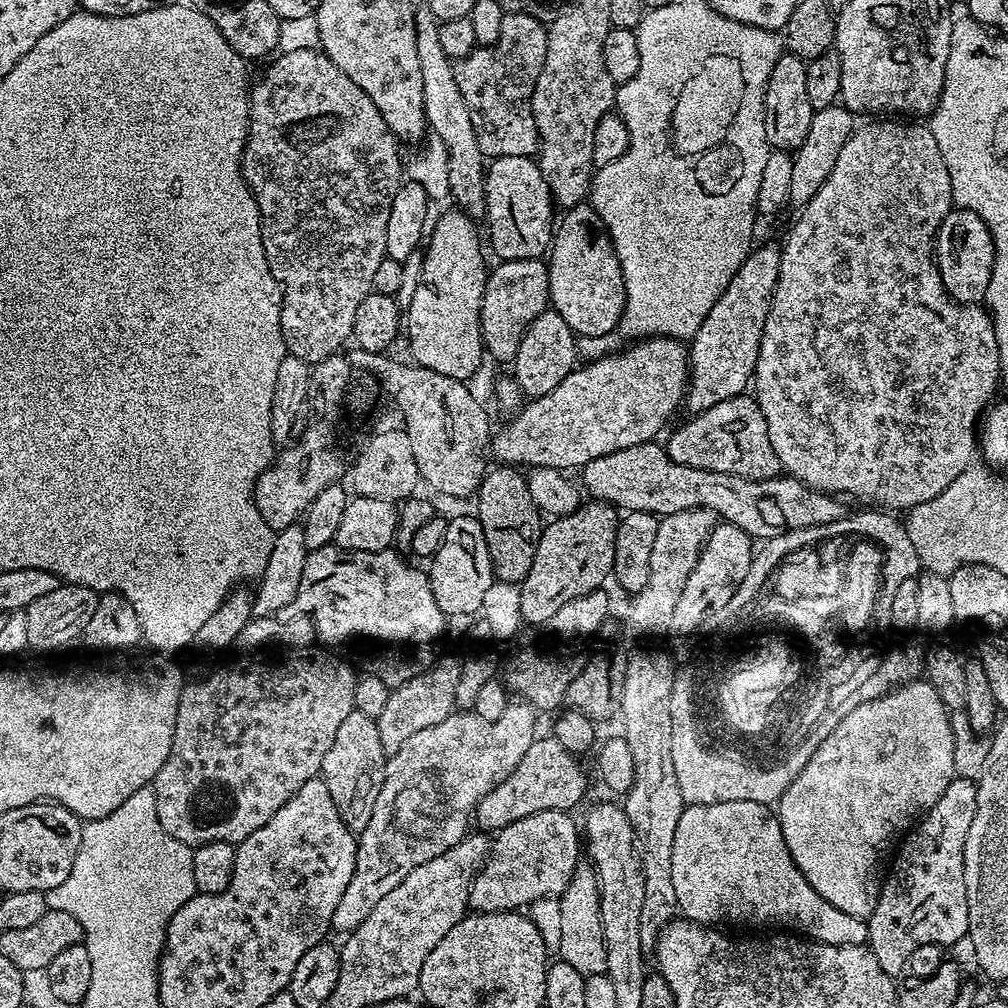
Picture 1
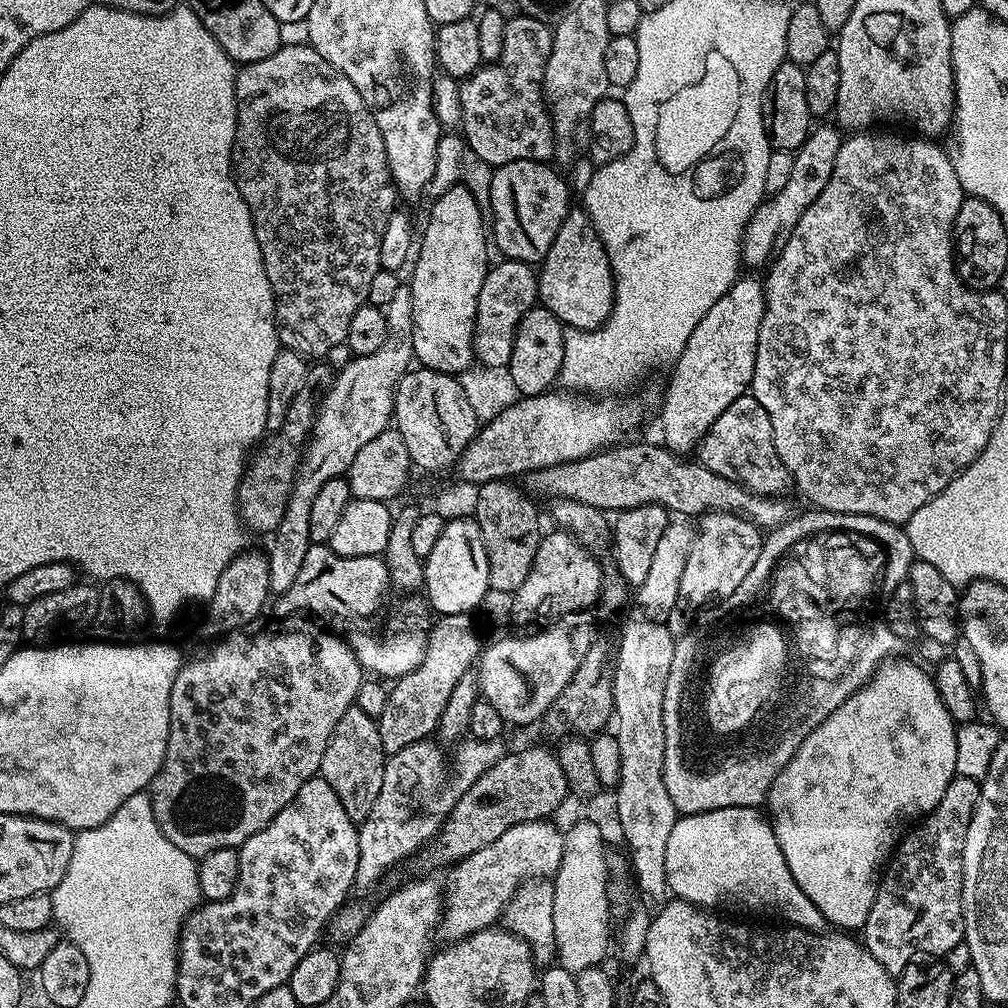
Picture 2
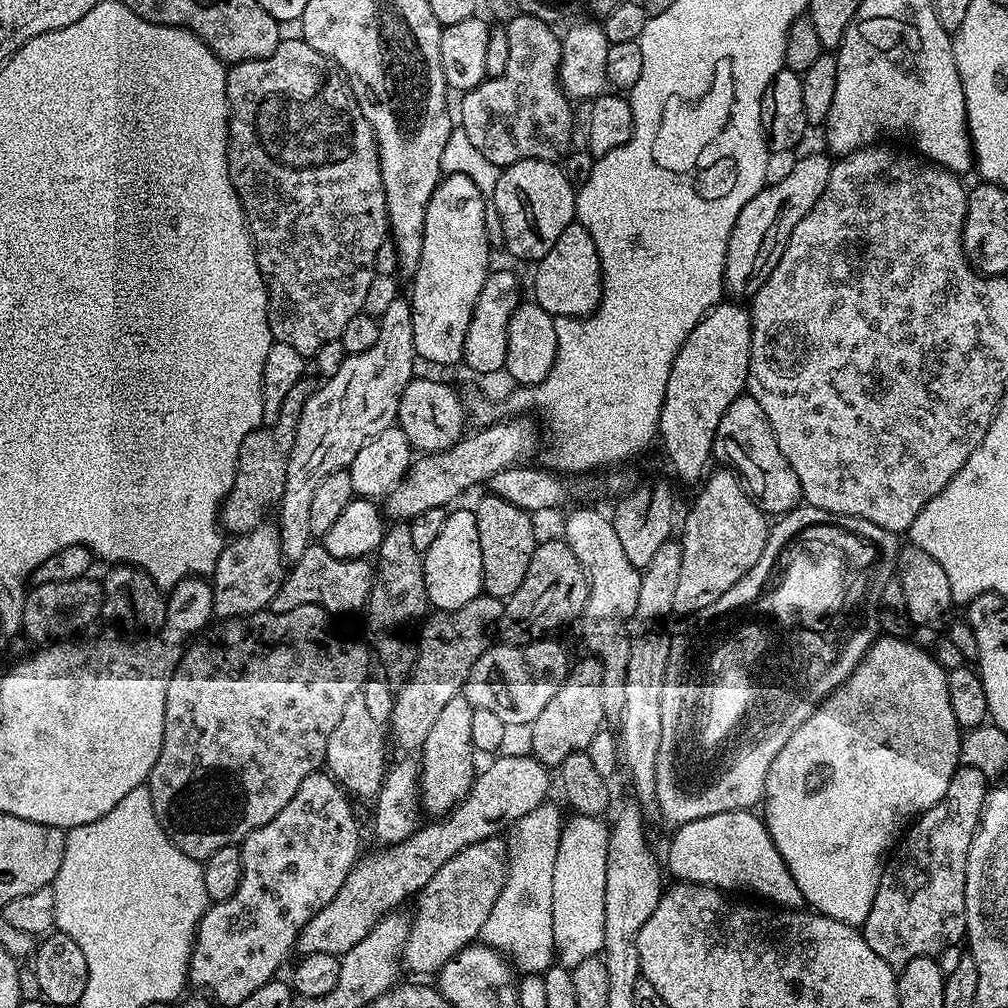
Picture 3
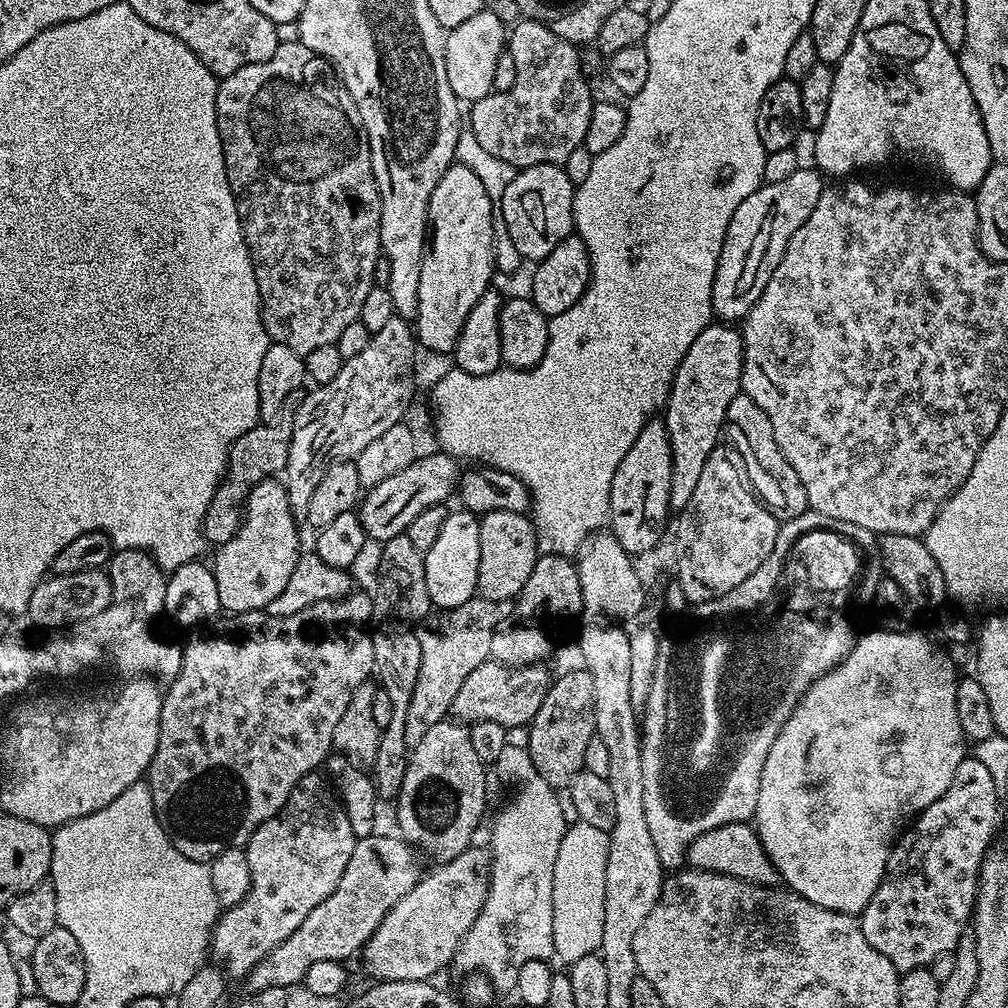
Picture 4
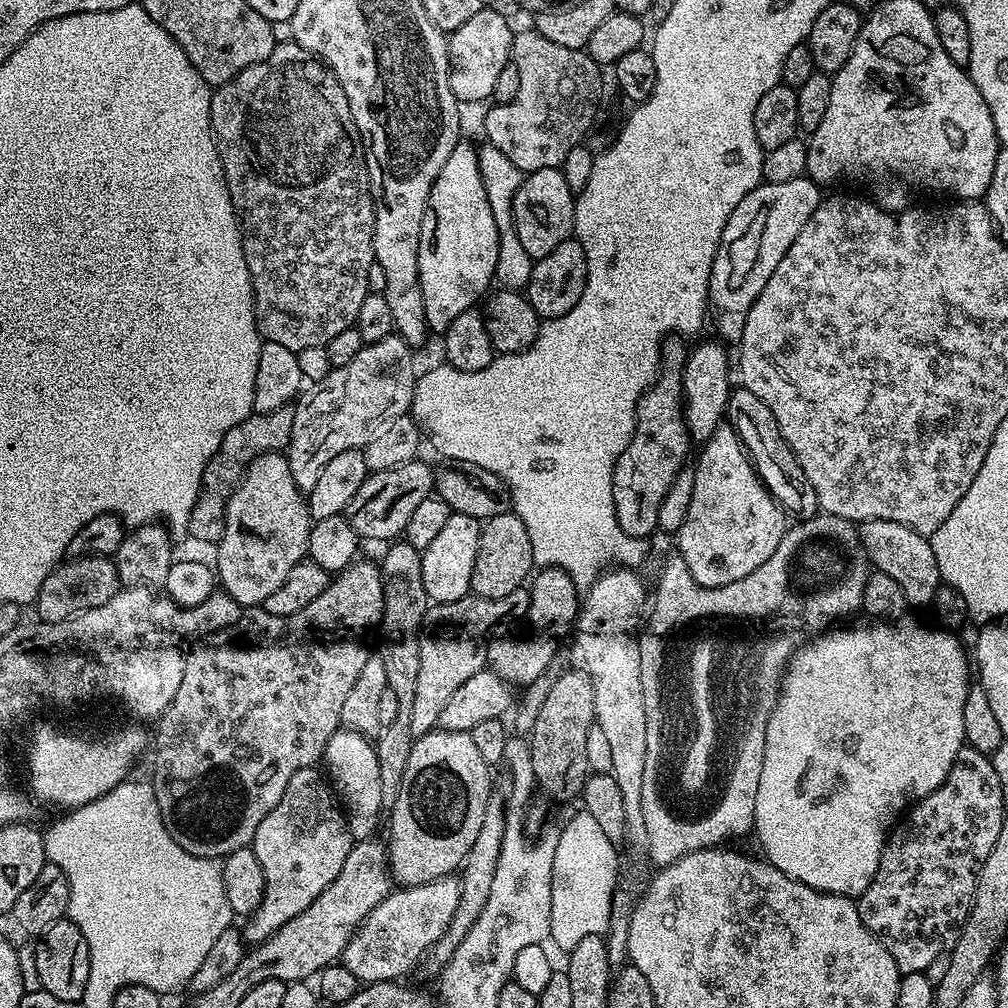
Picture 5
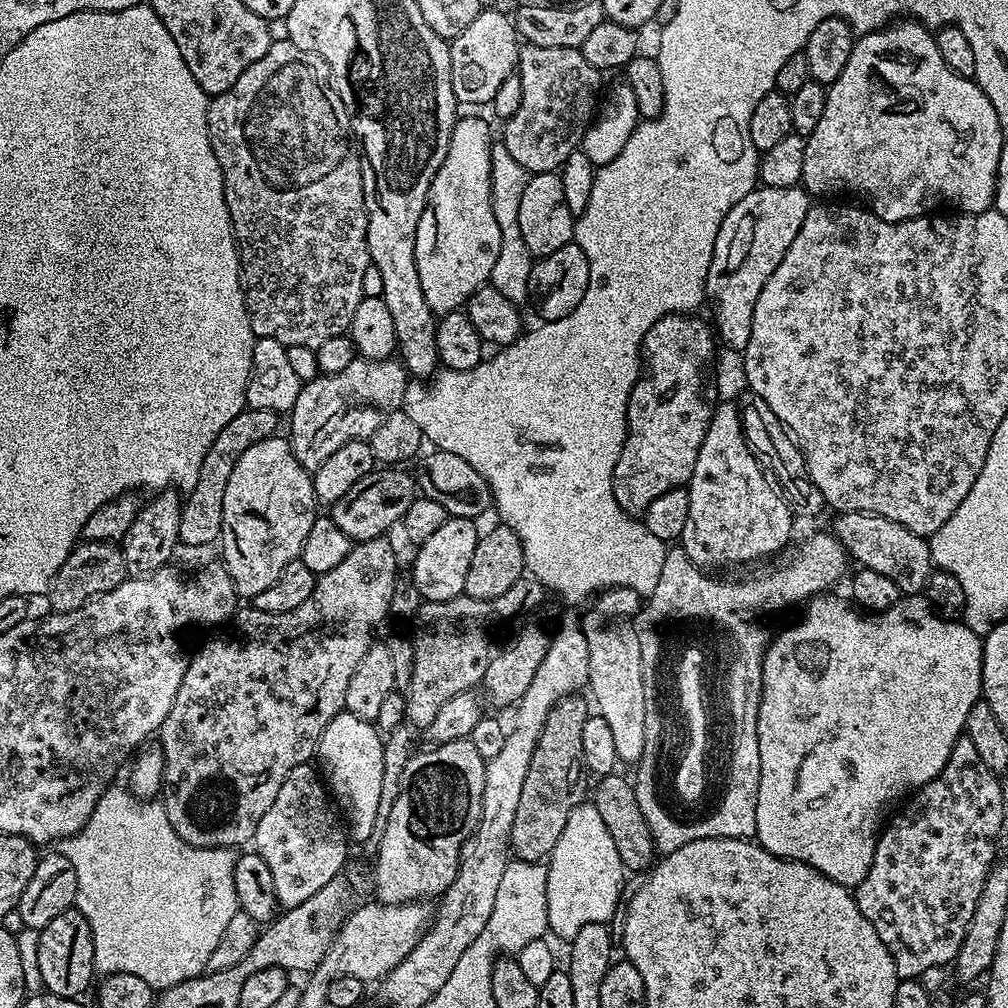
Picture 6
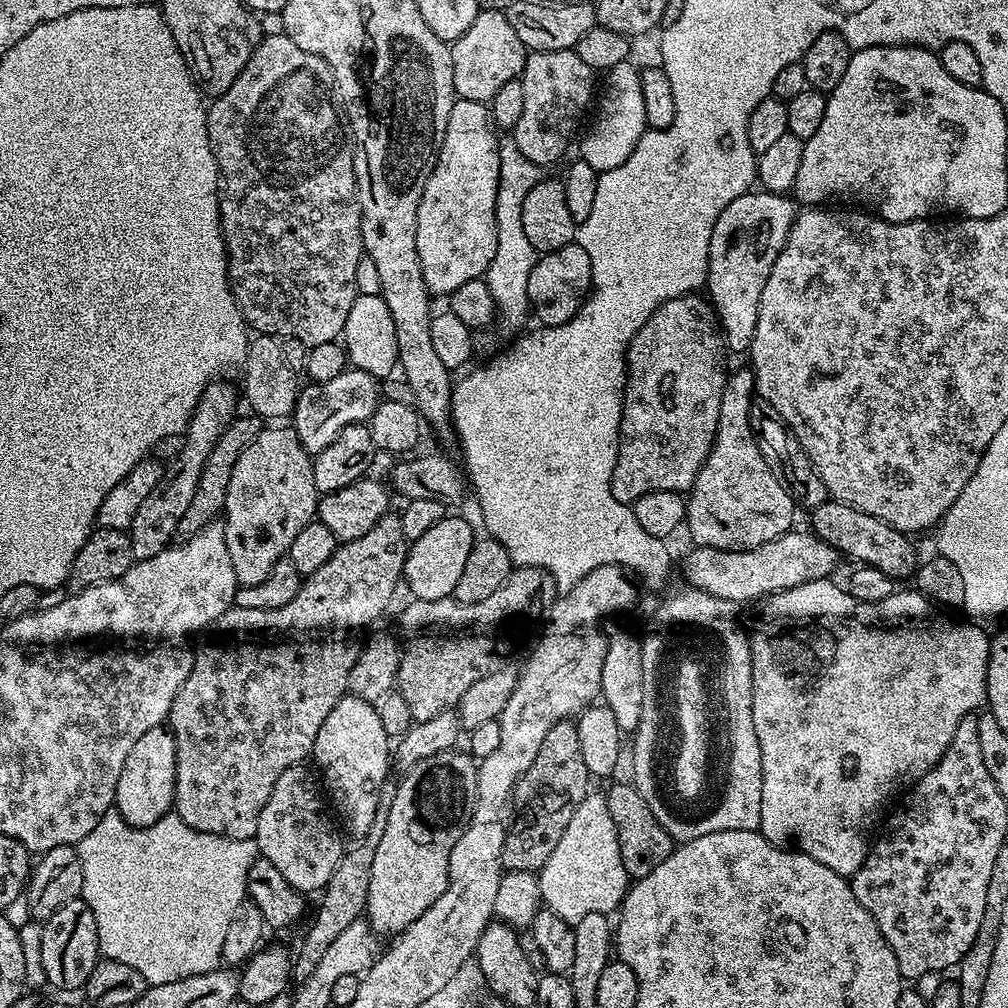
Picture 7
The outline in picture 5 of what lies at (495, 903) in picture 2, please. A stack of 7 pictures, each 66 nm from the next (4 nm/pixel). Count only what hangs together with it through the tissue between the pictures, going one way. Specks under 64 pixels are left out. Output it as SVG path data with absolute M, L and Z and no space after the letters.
M455 875L444 876L429 884L419 884L413 888L401 887L399 890L389 892L387 898L378 902L374 910L370 910L370 914L360 923L356 933L350 938L342 963L361 982L376 984L379 980L399 981L423 956L425 959L431 953L432 947L440 941L442 934L446 934L454 918L454 910L458 910L459 901L460 882Z

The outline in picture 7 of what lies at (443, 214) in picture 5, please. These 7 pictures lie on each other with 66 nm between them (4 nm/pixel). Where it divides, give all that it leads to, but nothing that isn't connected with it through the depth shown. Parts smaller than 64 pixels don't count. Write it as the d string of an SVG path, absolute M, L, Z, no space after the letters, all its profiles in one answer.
M459 98L452 101L450 122L446 122L446 138L442 138L442 146L436 159L436 165L426 182L426 190L422 190L422 202L418 206L418 262L422 266L422 278L433 297L447 298L452 295L454 290L458 290L458 286L462 286L465 282L481 279L487 273L490 262L494 258L494 250L498 246L498 234L496 233L496 199L498 198L497 143L498 129L492 122L492 113L485 101L462 100Z

